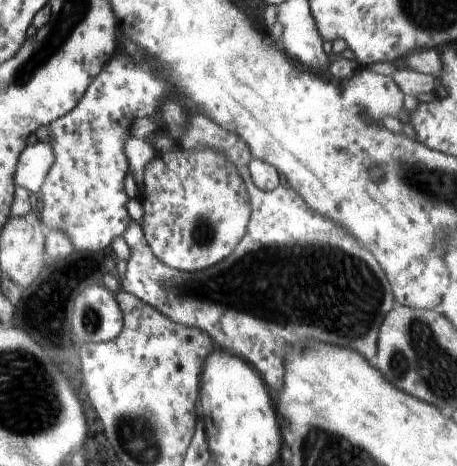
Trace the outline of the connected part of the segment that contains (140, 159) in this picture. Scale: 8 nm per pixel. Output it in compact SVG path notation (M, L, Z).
M128 137L124 143L124 155L128 158L134 181L137 185L137 198L144 195L144 171L152 159L156 157L156 149L147 140Z

